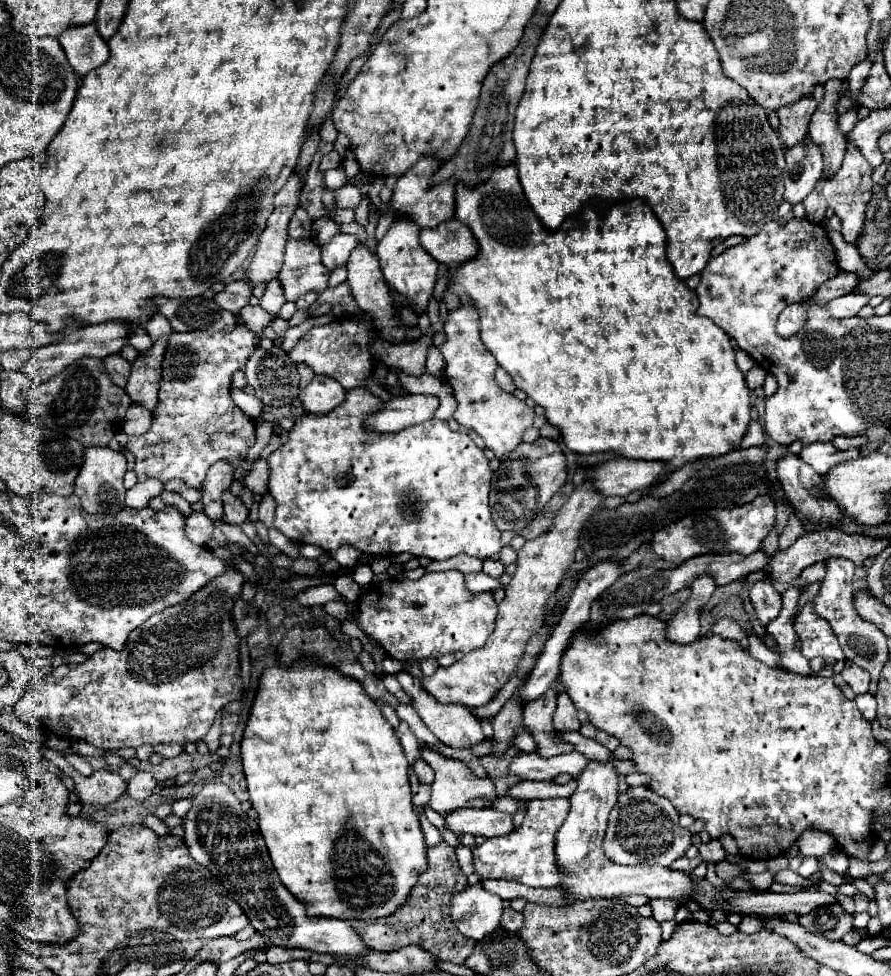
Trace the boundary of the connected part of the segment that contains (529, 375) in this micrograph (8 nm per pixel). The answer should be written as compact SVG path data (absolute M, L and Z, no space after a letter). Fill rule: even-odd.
M508 165L496 169L492 177L486 183L478 185L476 189L466 189L464 185L456 185L456 219L472 229L474 237L478 239L480 251L472 261L460 265L454 271L454 283L450 291L460 295L460 303L474 305L478 309L482 343L496 357L498 365L512 375L516 387L522 389L530 399L534 399L536 405L544 407L548 423L558 427L560 437L570 451L582 455L614 453L626 459L632 457L632 459L646 459L646 461L662 461L664 463L662 479L658 479L656 483L660 485L662 481L668 479L670 473L678 471L686 463L704 457L720 457L740 447L750 423L752 403L750 403L750 389L746 385L744 373L738 369L734 359L734 347L726 331L722 331L712 319L706 319L696 313L698 311L696 293L690 291L684 281L676 279L672 265L666 259L666 233L660 221L656 219L656 215L652 213L652 209L644 205L644 201L632 199L632 201L616 203L606 209L604 217L596 209L586 207L580 219L568 217L564 221L564 227L570 229L568 233L564 233L562 229L552 233L542 227L532 207L528 205L518 181L516 167Z

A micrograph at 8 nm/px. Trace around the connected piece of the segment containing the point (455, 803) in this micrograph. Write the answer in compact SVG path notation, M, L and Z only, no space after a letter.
M422 749L422 759L434 769L434 783L432 783L432 797L430 797L430 803L428 807L442 813L442 815L448 815L450 811L456 811L456 809L462 809L462 807L478 807L478 809L486 809L486 807L492 807L494 801L498 799L496 795L496 787L490 779L480 779L476 777L466 763L458 761L458 759L448 759L436 751L430 751L430 749Z

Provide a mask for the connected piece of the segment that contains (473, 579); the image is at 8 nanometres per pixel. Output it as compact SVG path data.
M484 572L470 573L465 575L465 583L467 589L471 593L480 593L483 591L492 591L496 589L503 589L504 585L501 585L497 579L486 575Z

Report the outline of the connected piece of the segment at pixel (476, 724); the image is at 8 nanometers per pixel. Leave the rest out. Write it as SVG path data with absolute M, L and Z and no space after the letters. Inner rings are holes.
M398 673L396 675L402 689L412 697L412 707L418 711L420 719L424 721L424 725L448 747L458 747L458 749L466 749L466 747L472 747L472 745L478 745L482 743L486 737L482 733L482 727L480 727L480 721L462 705L442 705L438 703L432 695L428 695L422 687L420 687L420 681L408 673Z

